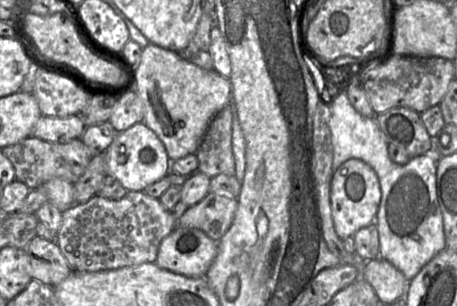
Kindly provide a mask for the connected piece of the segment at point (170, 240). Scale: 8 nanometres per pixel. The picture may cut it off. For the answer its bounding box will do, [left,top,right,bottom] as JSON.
[155,228,218,277]

